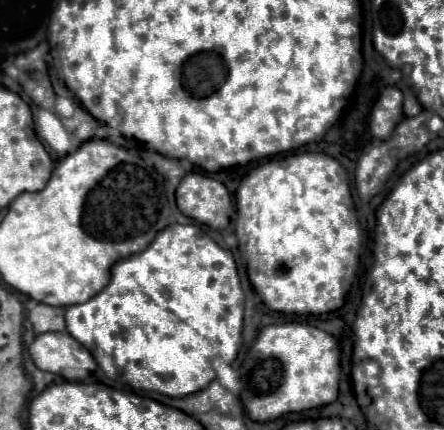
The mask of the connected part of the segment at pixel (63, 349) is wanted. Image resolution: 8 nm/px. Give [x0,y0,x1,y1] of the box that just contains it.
[29,333,97,381]

